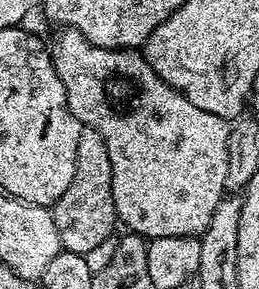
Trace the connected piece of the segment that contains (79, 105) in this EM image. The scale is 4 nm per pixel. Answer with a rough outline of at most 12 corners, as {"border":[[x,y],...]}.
{"border":[[49,48],[112,157],[118,222],[201,236],[231,124],[134,49]]}

